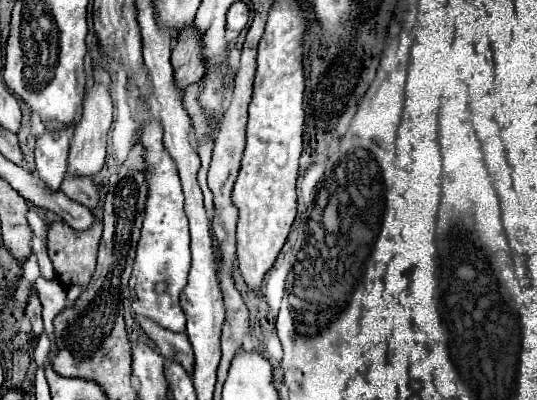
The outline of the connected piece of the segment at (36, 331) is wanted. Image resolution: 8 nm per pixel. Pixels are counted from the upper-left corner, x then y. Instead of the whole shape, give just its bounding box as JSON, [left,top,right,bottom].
[26,292,44,338]

